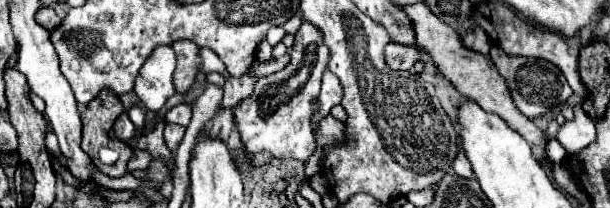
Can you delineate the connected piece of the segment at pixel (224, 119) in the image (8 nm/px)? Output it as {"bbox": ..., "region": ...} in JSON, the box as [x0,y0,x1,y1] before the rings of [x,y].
{"bbox":[211,108,233,140],"region":[[[221,108],[215,118],[213,118],[213,126],[211,126],[211,134],[215,138],[221,138],[221,140],[227,140],[229,138],[229,132],[231,132],[231,126],[233,126],[233,108]]]}

